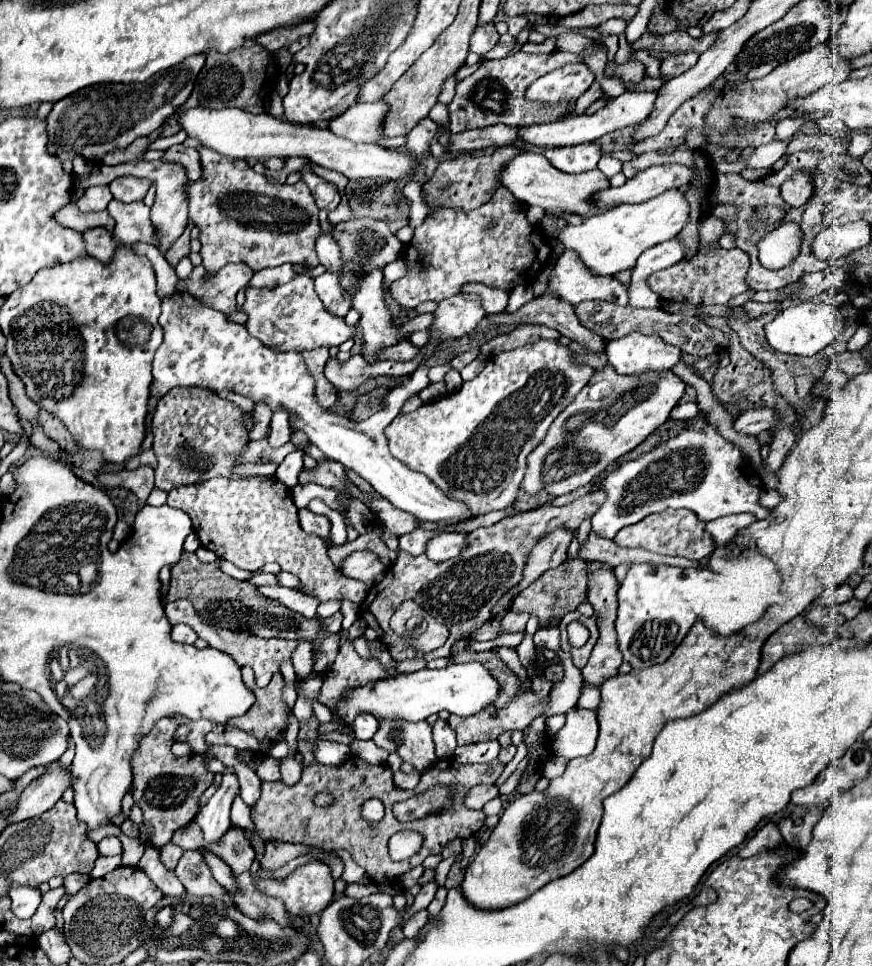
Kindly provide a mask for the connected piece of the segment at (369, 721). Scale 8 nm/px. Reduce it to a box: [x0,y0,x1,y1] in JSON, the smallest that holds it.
[352,714,378,740]

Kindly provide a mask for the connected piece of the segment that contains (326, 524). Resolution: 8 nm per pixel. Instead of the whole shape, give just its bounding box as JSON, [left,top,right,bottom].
[298,508,330,544]

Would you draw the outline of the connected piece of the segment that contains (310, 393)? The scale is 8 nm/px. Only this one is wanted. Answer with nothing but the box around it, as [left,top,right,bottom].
[152,292,468,522]

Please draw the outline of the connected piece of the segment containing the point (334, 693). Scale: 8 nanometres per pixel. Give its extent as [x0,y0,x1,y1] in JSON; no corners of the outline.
[320,640,388,706]

